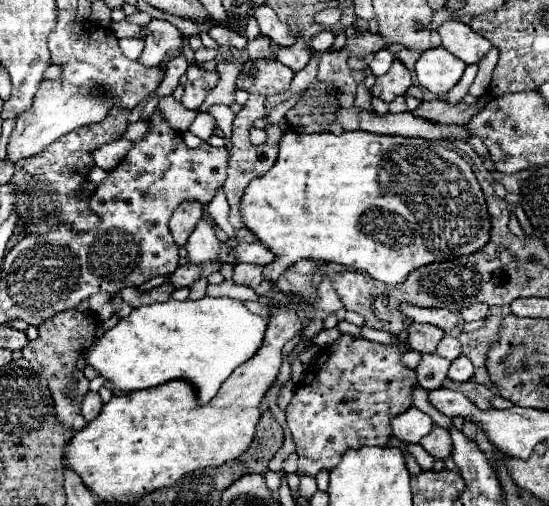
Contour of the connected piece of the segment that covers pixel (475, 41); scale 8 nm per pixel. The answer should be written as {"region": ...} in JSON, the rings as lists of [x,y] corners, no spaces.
{"region":[[[454,18],[442,22],[438,34],[442,38],[442,46],[466,64],[478,64],[492,48],[490,40],[474,32],[468,24]]]}

